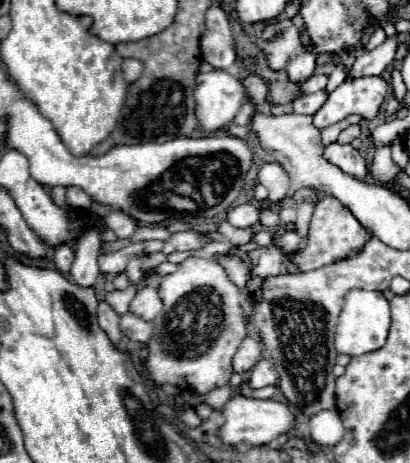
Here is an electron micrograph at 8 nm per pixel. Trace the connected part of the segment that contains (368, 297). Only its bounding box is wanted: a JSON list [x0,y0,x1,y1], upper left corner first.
[335,289,391,355]

